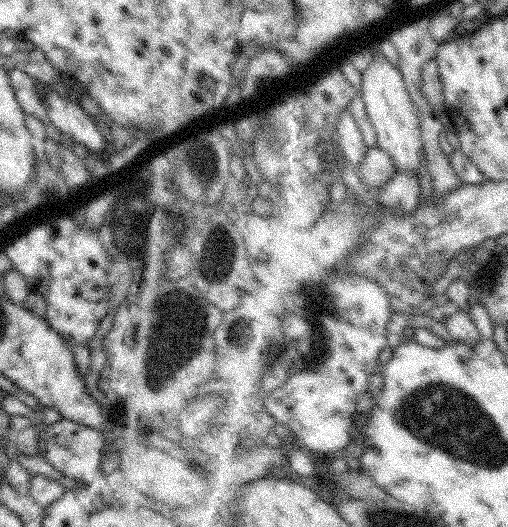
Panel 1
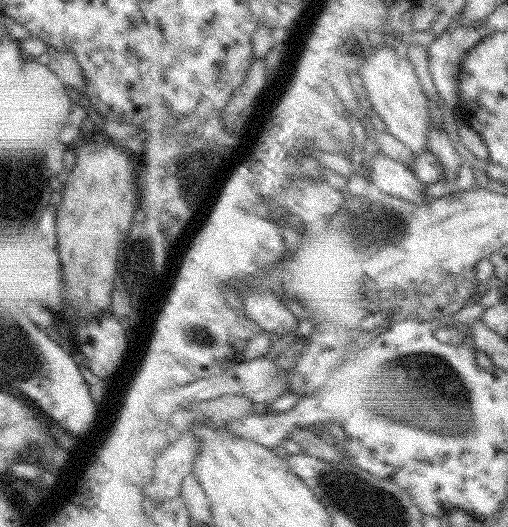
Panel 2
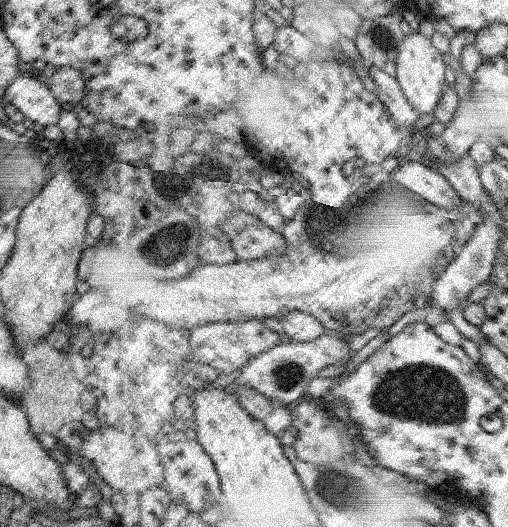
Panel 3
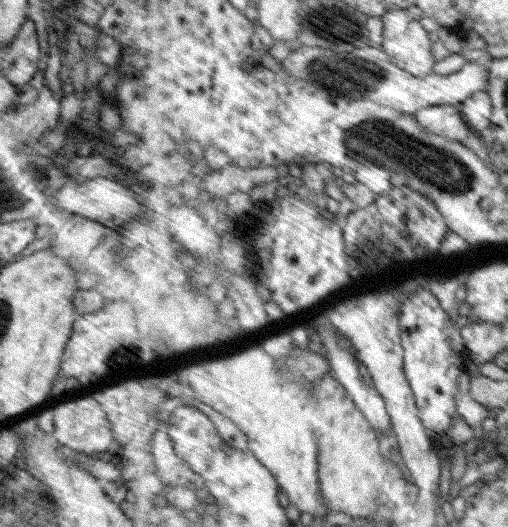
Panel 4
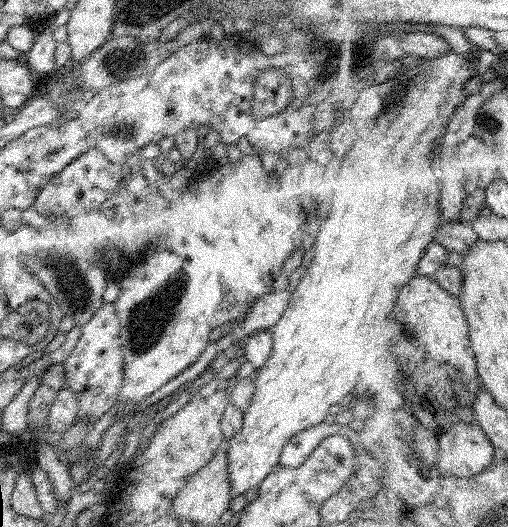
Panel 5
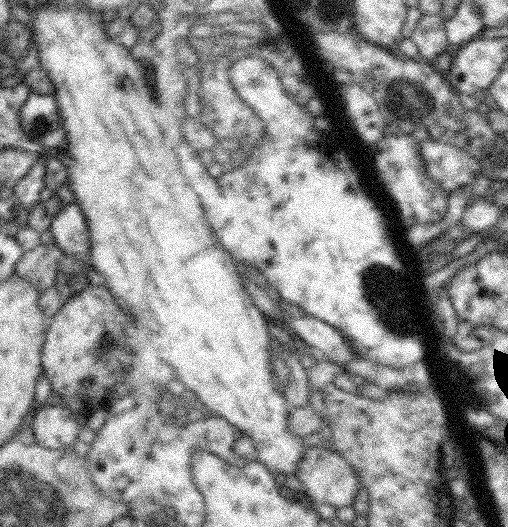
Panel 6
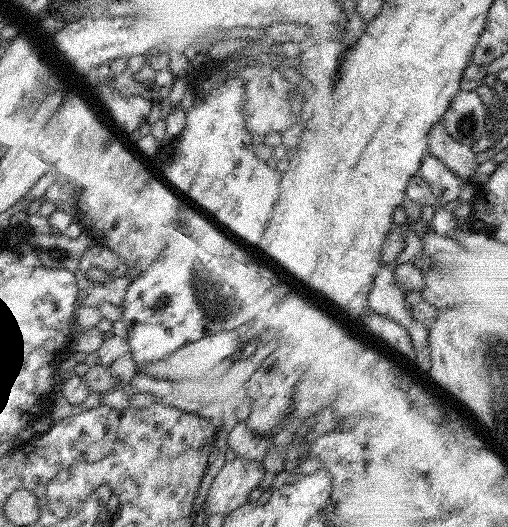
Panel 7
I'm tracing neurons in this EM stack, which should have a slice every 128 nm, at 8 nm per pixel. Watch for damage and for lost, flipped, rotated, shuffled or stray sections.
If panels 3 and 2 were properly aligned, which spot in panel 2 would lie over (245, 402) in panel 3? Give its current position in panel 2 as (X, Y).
(226, 401)

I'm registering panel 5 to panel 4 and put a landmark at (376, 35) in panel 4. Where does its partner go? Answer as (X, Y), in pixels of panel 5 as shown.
(117, 20)

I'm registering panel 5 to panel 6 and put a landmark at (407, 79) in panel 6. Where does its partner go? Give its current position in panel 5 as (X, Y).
(63, 79)

